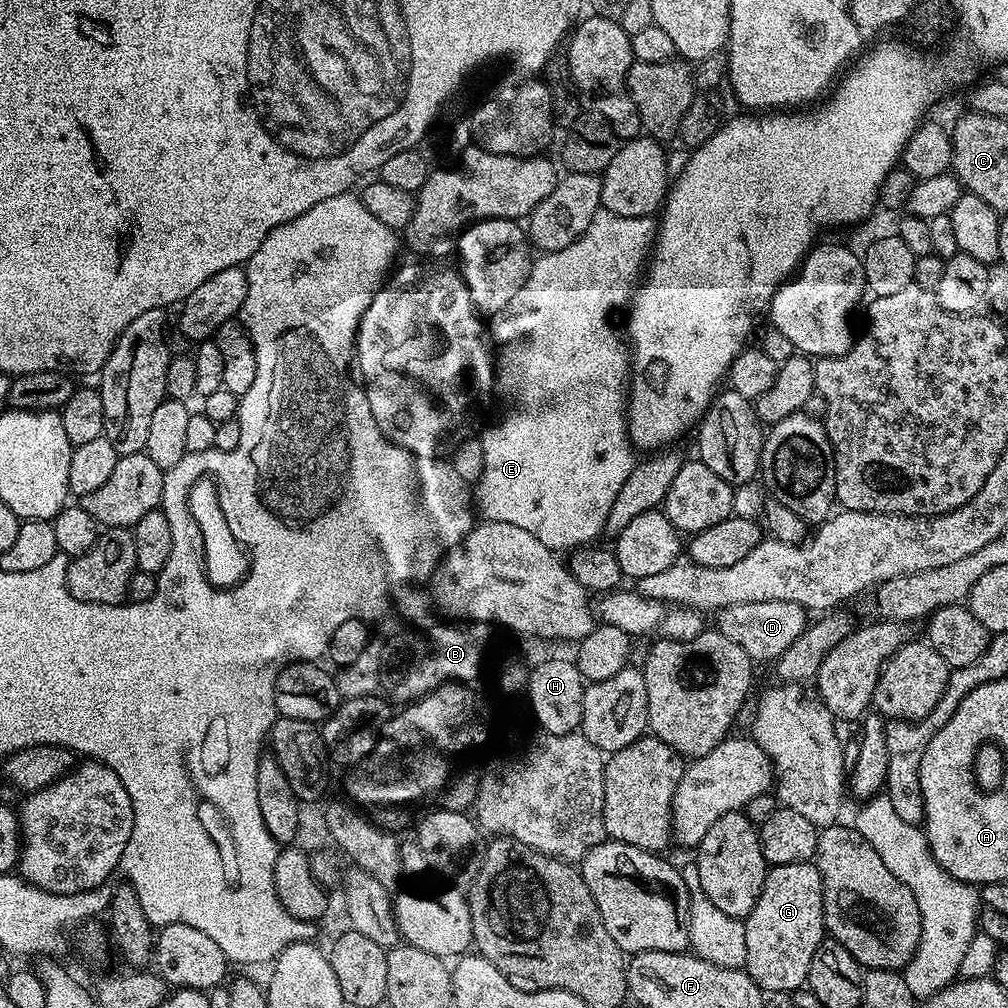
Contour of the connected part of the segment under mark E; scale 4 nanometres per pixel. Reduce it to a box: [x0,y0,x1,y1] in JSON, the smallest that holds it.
[474,210,658,552]

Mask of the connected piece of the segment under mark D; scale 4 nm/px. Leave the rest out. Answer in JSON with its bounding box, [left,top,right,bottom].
[714,600,806,662]

